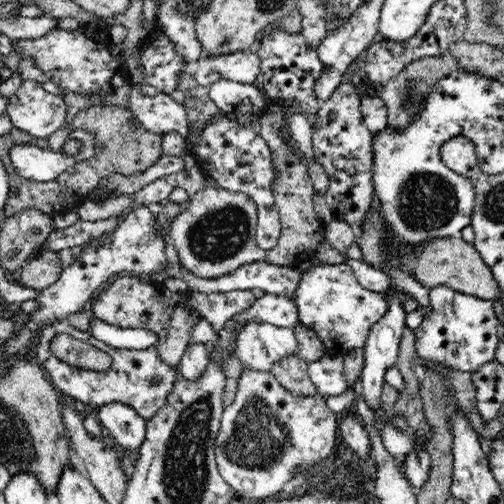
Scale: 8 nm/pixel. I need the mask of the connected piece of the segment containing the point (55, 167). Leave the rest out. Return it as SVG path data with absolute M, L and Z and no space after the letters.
M73 128L69 138L79 140L83 146L75 155L66 155L64 151L38 150L33 143L20 142L13 144L9 157L15 173L26 180L48 182L54 180L69 166L90 158L97 149L93 134Z

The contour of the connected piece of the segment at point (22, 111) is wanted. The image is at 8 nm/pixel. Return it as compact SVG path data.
M25 80L8 98L5 112L14 127L30 133L34 138L47 138L54 134L58 128L62 128L66 114L68 114L68 105L62 96L44 90L42 84L34 80Z

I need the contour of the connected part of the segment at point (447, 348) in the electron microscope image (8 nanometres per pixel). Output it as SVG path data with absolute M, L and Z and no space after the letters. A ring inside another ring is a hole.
M448 286L429 289L432 312L416 328L416 354L424 361L447 364L454 370L473 373L484 363L495 359L498 347L498 318L494 304L469 296Z

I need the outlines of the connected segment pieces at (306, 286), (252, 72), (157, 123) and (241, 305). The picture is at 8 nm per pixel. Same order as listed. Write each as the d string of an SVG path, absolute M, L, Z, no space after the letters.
M320 264L303 274L296 290L295 304L299 323L311 329L322 340L330 355L343 355L352 349L364 347L369 333L388 310L385 294L368 291L356 279L353 269L344 264Z
M250 49L227 55L203 56L197 61L200 68L194 78L205 87L221 79L254 84L261 73L259 56Z
M132 83L128 98L130 111L143 128L156 134L176 130L184 140L189 135L189 122L184 107L172 96L158 93L156 96L145 96L139 83Z
M189 290L185 294L185 302L203 316L216 334L222 331L229 319L246 312L256 300L251 290L232 290L222 294L201 294Z

